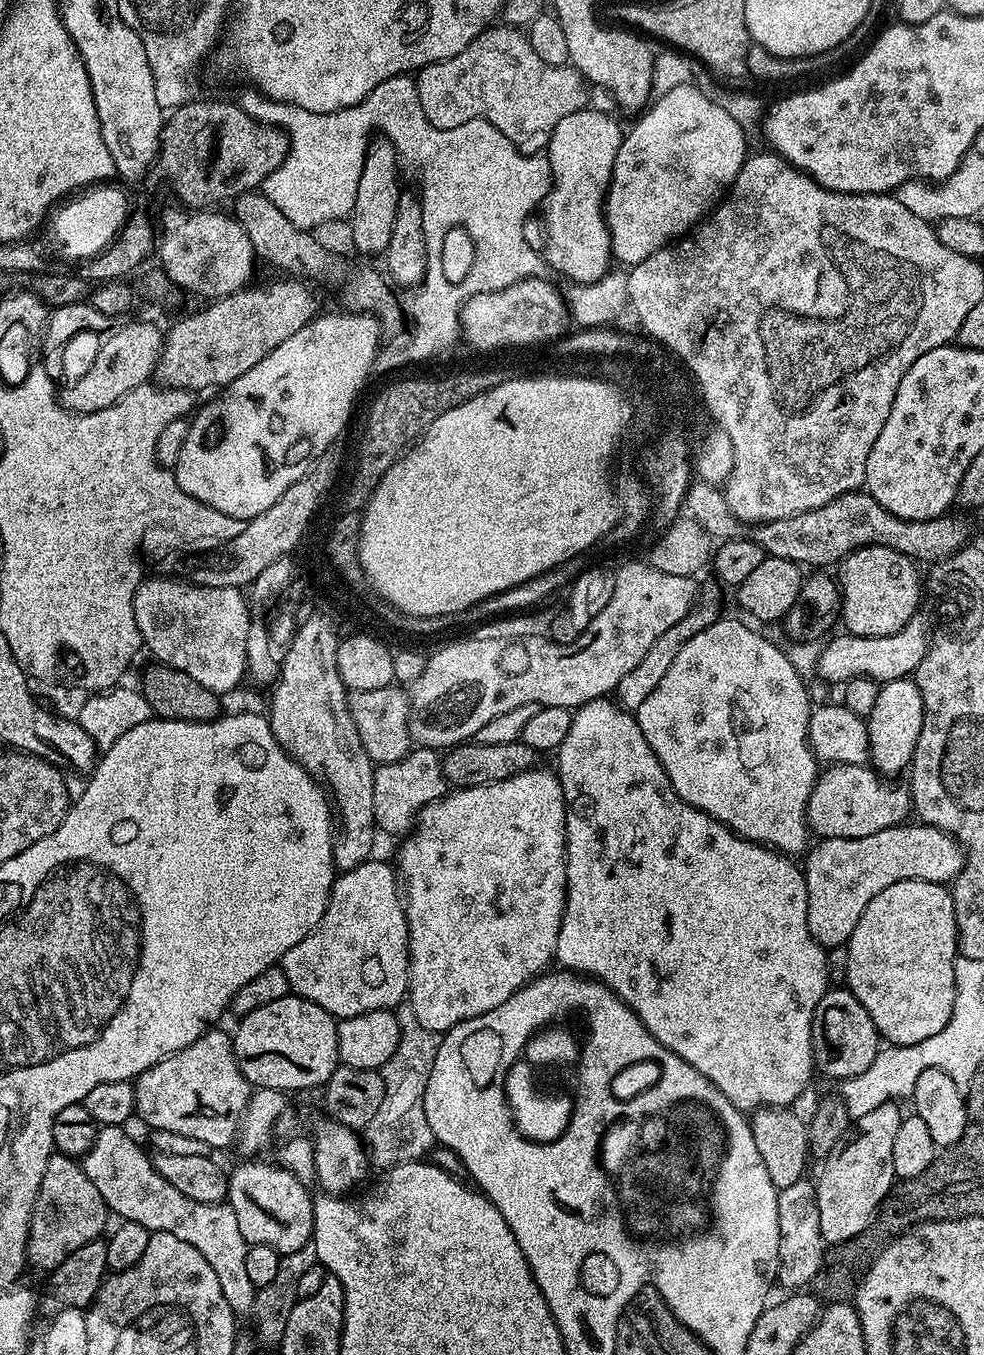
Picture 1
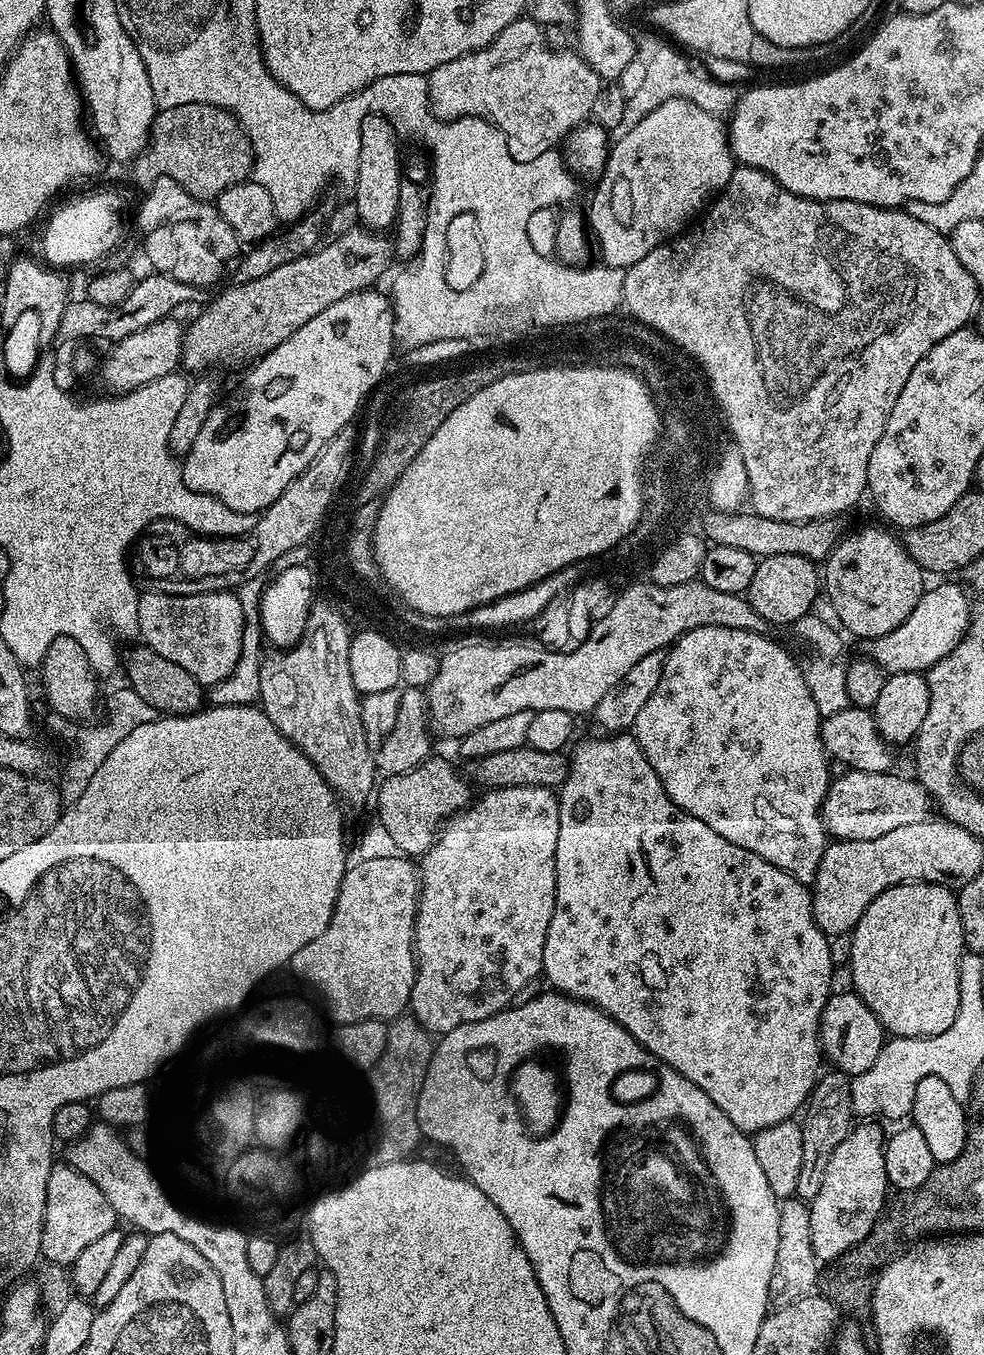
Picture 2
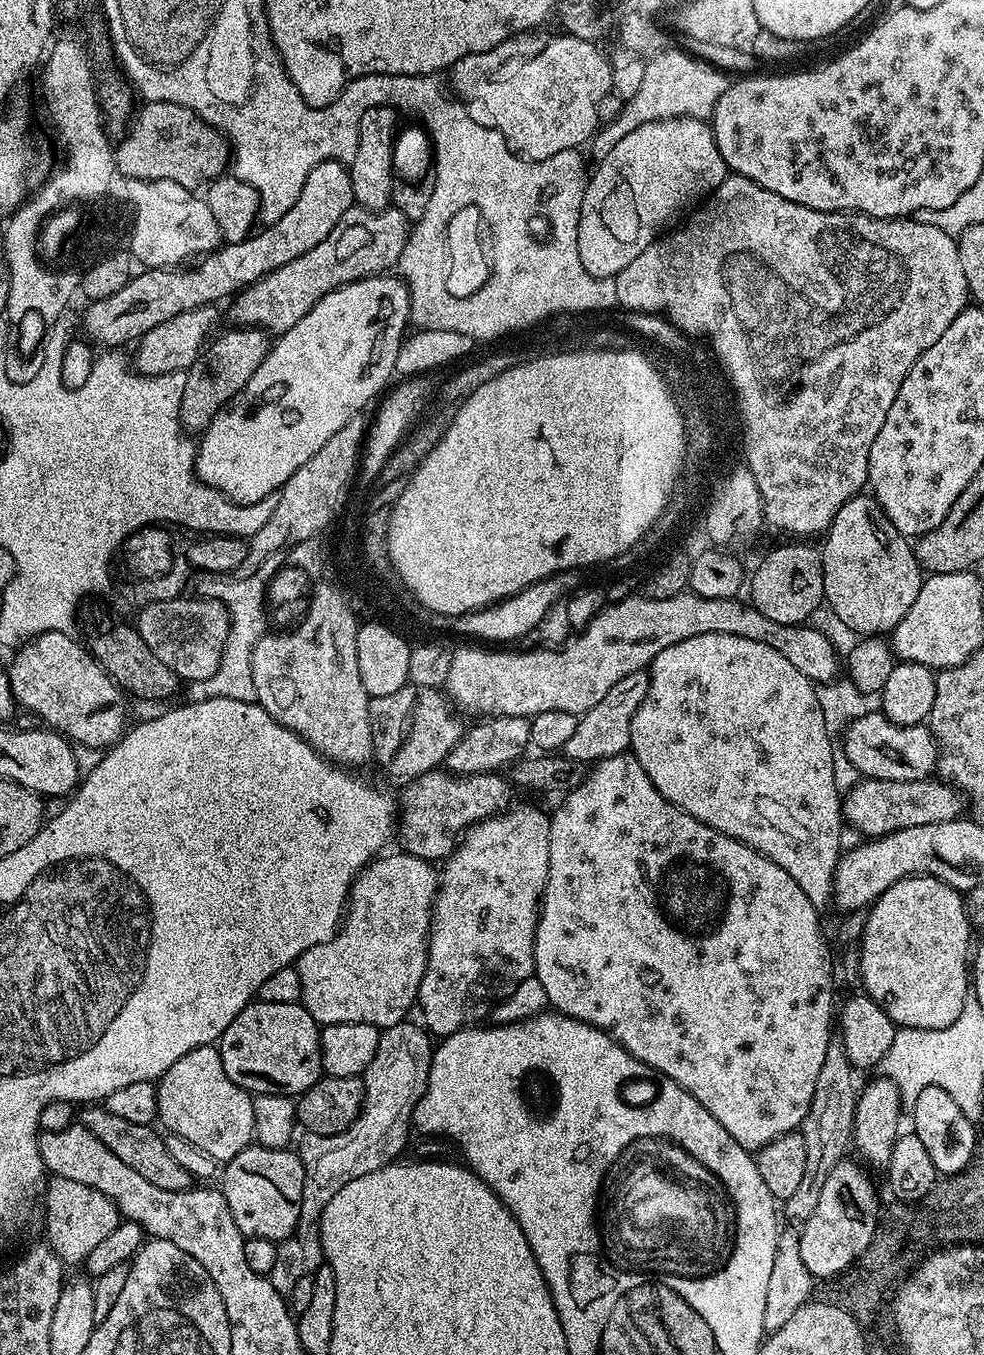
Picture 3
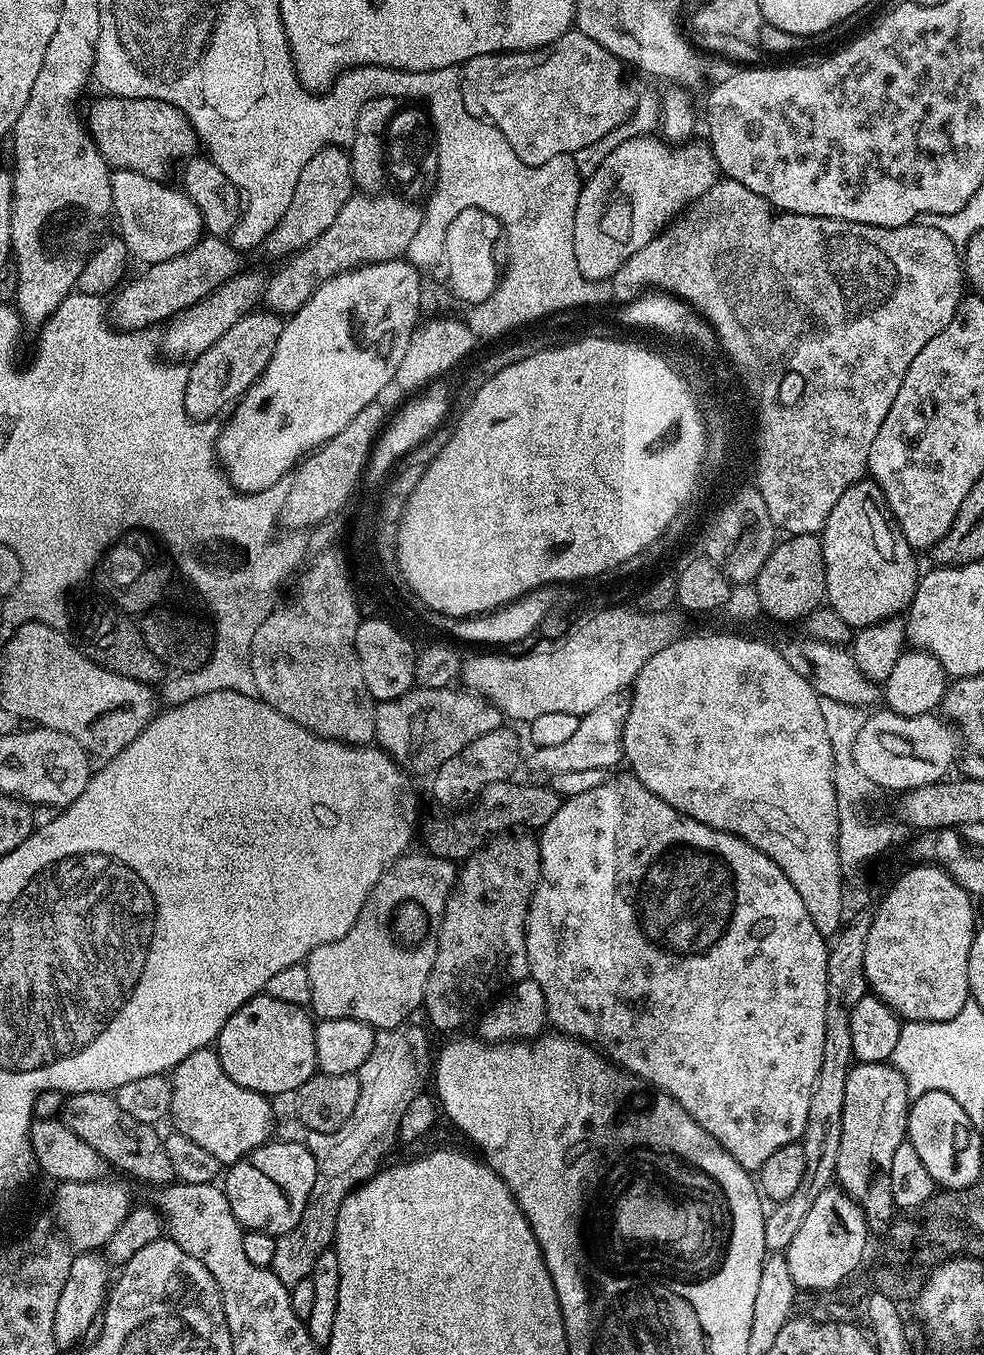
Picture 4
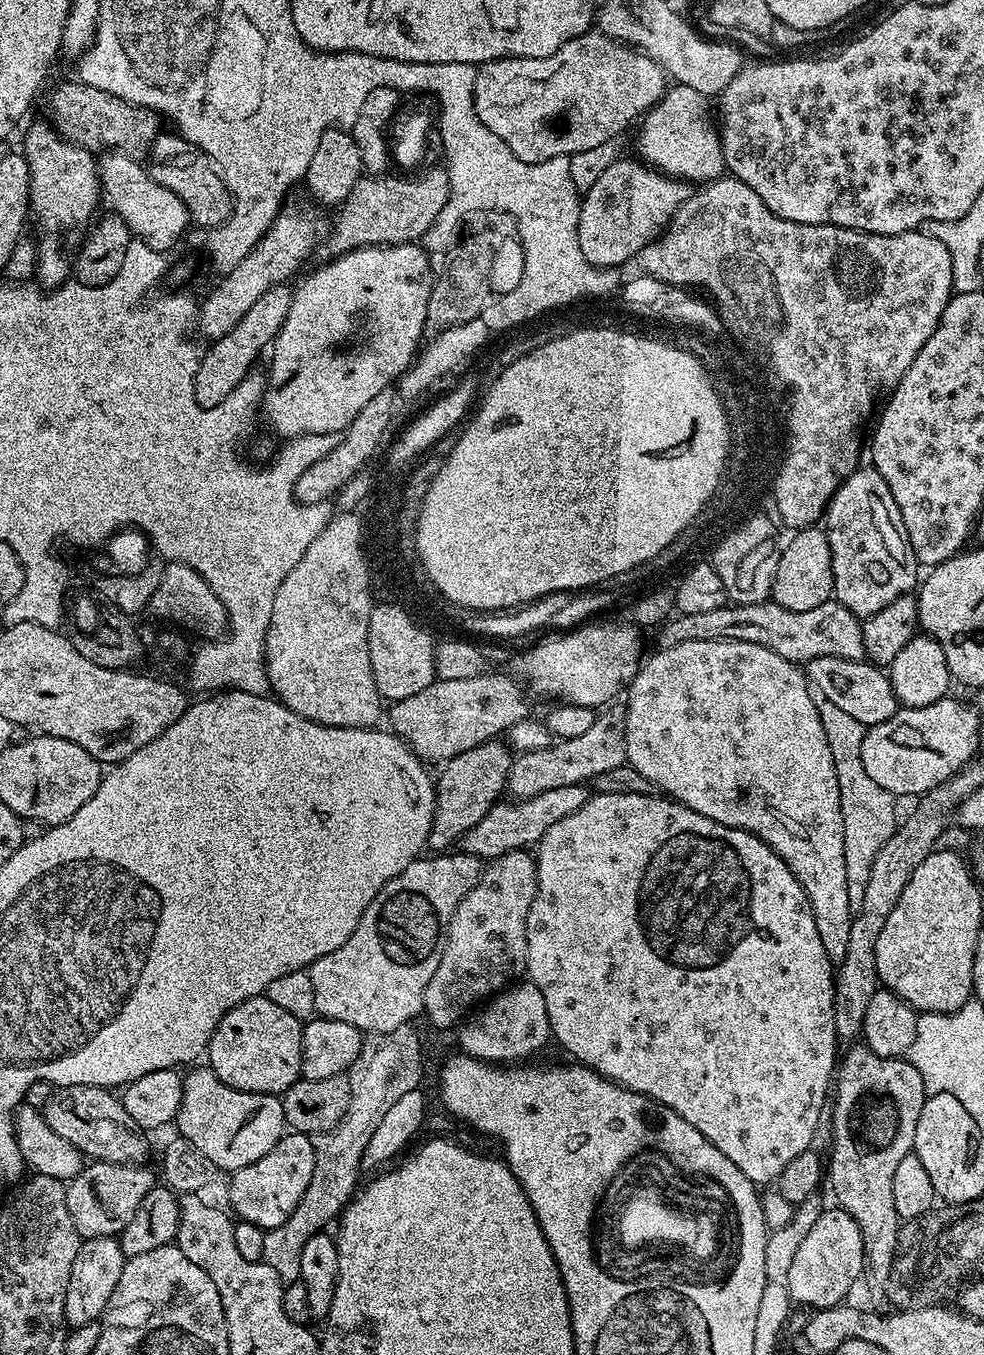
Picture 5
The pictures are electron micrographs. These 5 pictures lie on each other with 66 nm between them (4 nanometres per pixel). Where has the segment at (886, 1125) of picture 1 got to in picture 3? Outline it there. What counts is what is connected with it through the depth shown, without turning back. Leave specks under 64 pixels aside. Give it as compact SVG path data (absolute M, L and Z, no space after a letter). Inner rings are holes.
M845 1158L830 1170L826 1182L822 1182L822 1194L818 1206L814 1206L814 1214L802 1224L802 1262L806 1262L806 1270L810 1270L813 1278L835 1278L852 1267L870 1246L878 1227L881 1212L876 1205L876 1188L871 1178L850 1160Z

